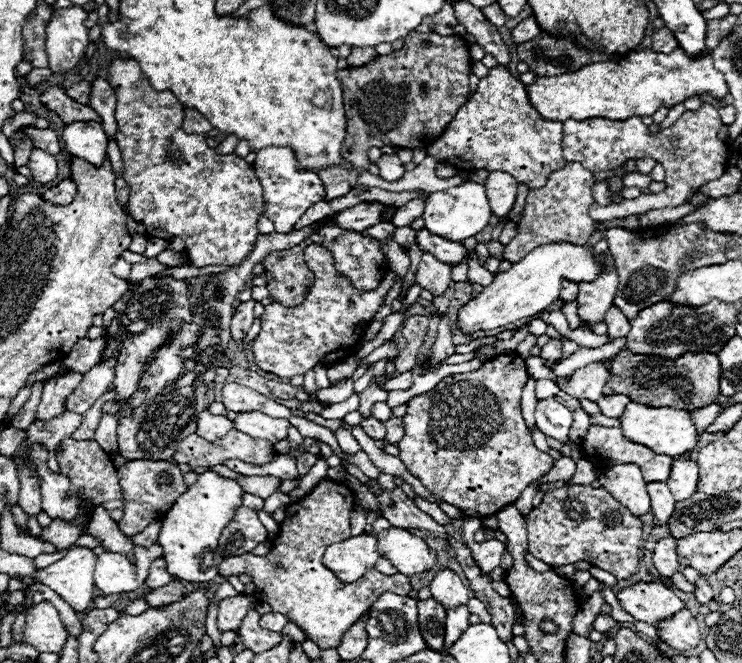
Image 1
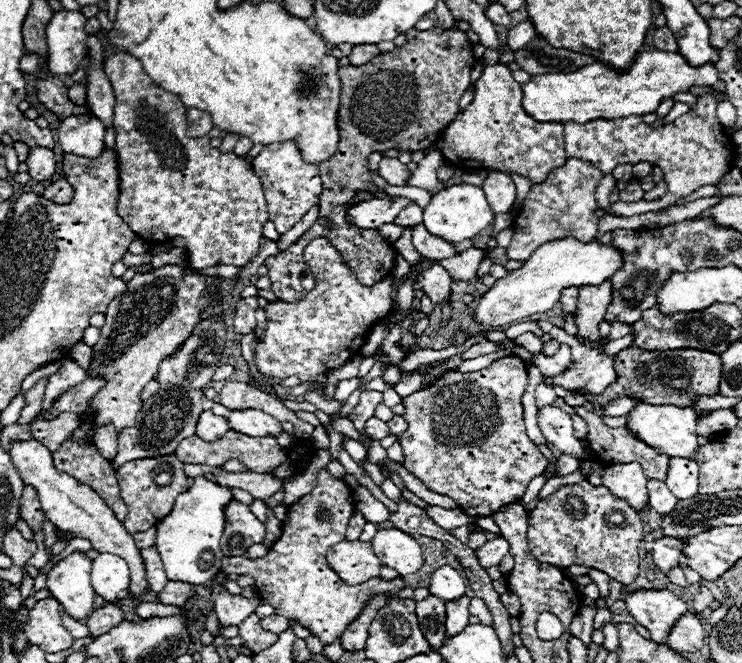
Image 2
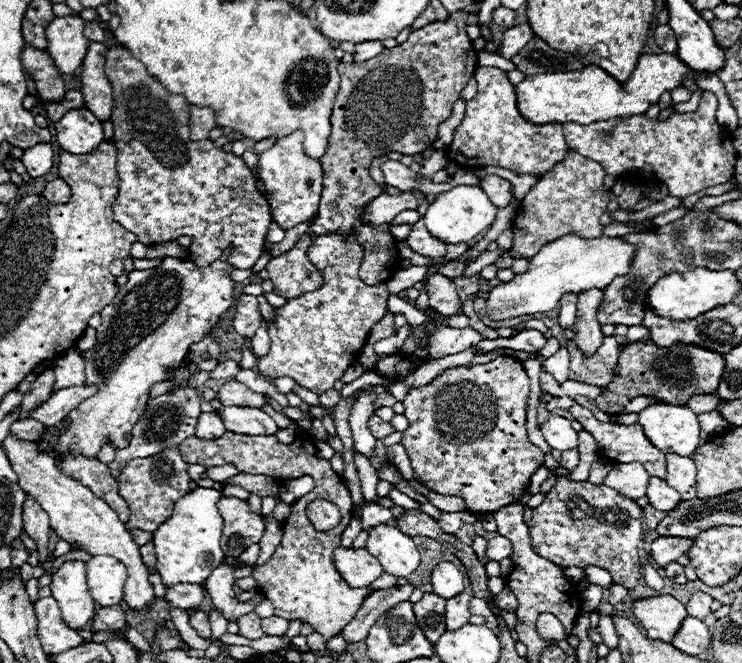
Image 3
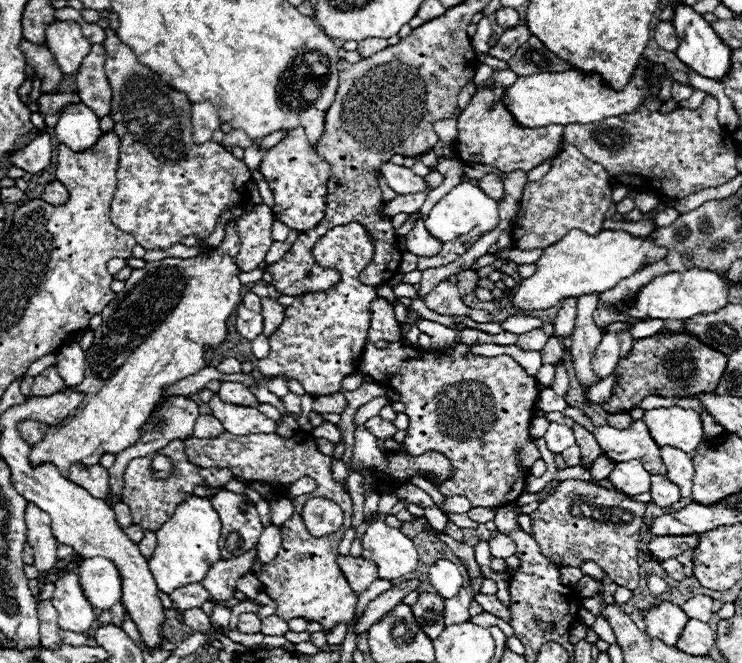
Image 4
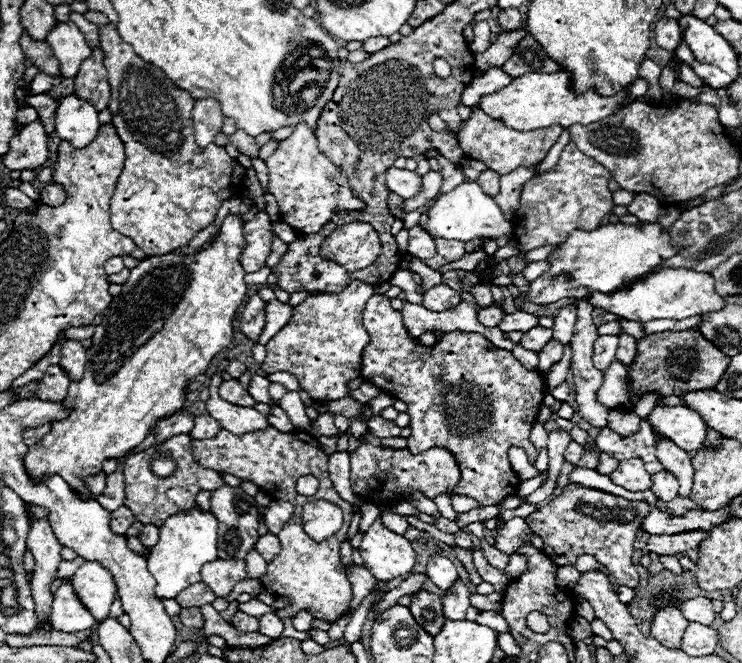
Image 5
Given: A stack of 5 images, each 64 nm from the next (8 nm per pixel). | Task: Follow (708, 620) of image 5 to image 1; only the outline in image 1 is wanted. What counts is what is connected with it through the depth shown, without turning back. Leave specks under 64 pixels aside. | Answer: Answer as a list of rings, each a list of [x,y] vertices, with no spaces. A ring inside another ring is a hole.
[[[700,574],[698,576],[698,580],[696,580],[696,600],[700,602],[700,604],[706,604],[706,602],[710,602],[710,600],[714,600],[714,590],[712,590],[712,586],[708,584],[708,576],[706,574]]]

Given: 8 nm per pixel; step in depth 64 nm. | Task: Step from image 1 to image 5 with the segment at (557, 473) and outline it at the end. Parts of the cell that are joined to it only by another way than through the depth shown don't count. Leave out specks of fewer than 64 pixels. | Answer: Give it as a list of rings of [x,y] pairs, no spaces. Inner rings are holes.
[[[570,442],[568,448],[566,448],[566,452],[564,452],[564,458],[570,464],[578,464],[578,460],[582,458],[582,454],[584,454],[584,448],[580,444],[576,444],[576,442]]]

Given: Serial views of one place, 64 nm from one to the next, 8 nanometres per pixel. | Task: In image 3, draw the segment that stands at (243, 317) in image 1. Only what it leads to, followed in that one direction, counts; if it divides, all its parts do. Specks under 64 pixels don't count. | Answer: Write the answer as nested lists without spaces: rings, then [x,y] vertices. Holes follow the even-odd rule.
[[[242,294],[236,302],[236,314],[234,314],[234,330],[246,338],[252,338],[254,332],[260,326],[260,310],[256,296]]]

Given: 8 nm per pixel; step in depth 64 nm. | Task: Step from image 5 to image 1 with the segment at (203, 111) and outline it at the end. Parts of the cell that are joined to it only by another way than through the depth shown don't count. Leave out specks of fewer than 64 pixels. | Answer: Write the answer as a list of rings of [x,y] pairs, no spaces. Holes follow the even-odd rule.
[[[186,108],[182,128],[184,128],[184,132],[188,132],[188,134],[206,134],[206,132],[212,130],[212,124],[210,124],[208,118],[202,116],[198,110]]]

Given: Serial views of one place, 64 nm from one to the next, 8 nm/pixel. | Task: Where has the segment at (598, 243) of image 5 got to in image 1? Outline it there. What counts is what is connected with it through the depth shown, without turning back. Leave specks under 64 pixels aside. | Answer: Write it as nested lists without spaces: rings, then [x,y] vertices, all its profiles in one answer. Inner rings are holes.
[[[546,244],[532,250],[518,264],[512,264],[508,272],[496,274],[492,284],[488,284],[476,298],[472,298],[458,310],[456,324],[462,334],[512,326],[516,320],[524,320],[536,312],[542,312],[552,302],[556,302],[562,278],[568,278],[572,282],[592,282],[600,270],[602,264],[598,256],[592,254],[592,248],[572,244]]]

